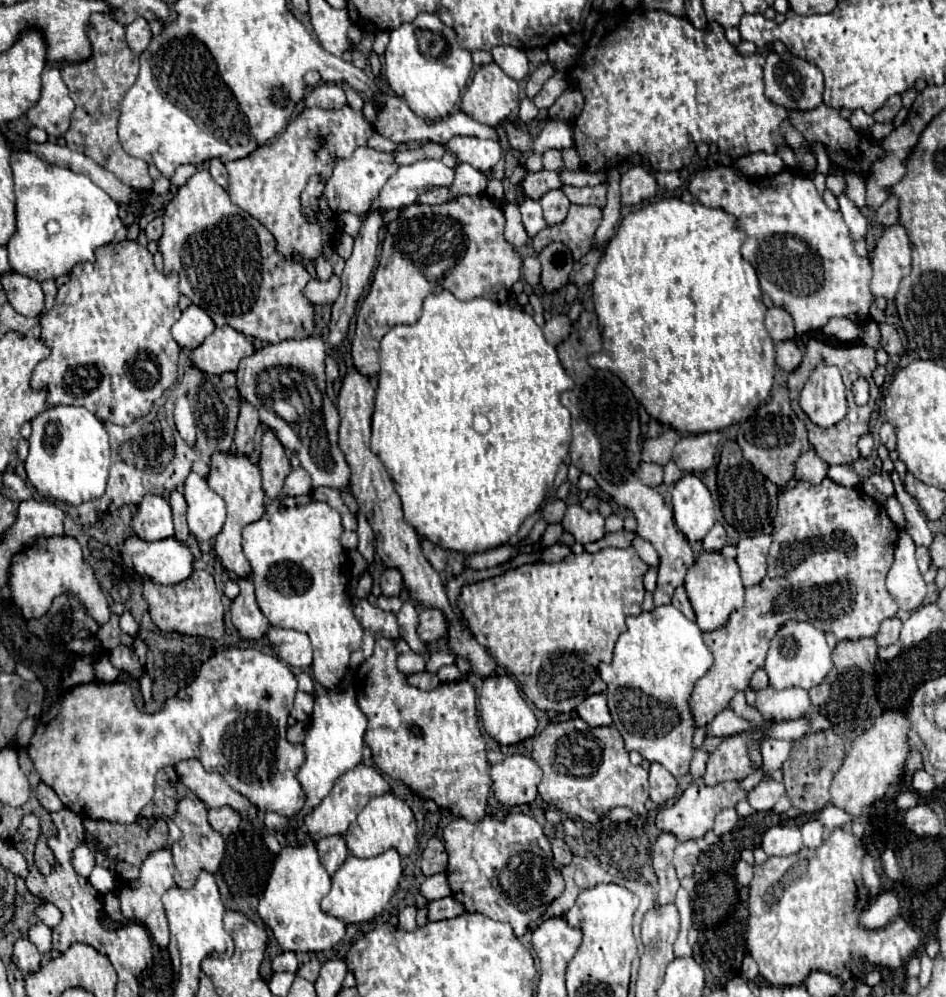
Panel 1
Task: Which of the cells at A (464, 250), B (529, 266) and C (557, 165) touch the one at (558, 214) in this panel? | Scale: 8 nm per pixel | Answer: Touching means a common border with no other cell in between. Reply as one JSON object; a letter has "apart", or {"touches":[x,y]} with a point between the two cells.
{"A":"apart","B":"apart","C":"apart"}

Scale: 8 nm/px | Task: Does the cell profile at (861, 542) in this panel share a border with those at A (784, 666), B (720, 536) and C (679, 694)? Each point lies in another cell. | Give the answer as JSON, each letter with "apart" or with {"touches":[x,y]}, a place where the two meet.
{"A":{"touches":[782,626]},"B":"apart","C":{"touches":[700,678]}}

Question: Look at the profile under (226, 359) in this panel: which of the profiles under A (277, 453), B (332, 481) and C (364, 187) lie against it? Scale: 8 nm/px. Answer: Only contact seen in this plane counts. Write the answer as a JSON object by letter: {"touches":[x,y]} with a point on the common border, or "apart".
{"A":"apart","B":{"touches":[245,357]},"C":"apart"}

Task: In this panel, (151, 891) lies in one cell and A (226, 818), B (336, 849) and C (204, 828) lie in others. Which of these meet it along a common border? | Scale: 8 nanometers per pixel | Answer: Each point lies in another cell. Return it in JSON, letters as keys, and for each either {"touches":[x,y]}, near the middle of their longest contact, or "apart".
{"A":"apart","B":"apart","C":{"touches":[173,865]}}

